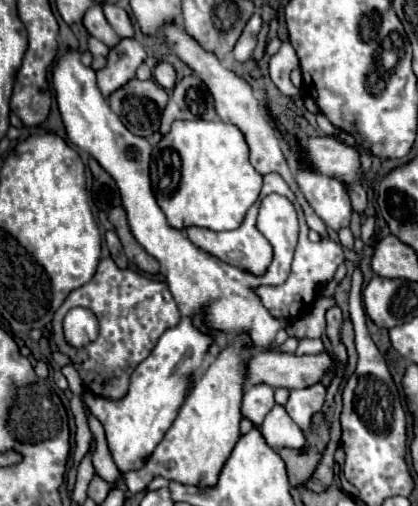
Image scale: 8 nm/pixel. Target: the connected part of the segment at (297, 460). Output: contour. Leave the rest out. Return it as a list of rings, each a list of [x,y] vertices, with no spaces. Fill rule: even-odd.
[[[281,448],[281,450],[277,450],[277,454],[283,458],[283,462],[287,466],[287,476],[289,476],[291,486],[305,484],[313,476],[313,472],[319,464],[319,454],[309,448],[305,448],[303,452]]]

